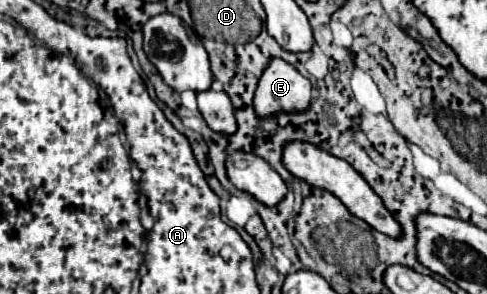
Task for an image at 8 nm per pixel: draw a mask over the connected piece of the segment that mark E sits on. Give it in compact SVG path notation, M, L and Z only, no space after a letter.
M270 58L258 80L254 110L258 116L272 116L282 110L306 110L312 100L310 90L310 80L304 78L292 64L282 58Z

